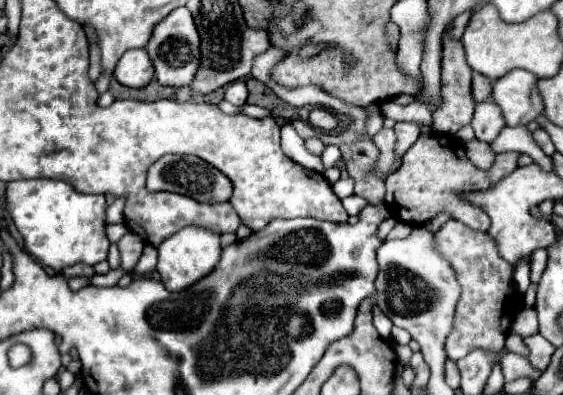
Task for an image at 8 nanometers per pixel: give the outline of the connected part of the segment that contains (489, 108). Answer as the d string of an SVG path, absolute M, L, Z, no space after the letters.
M494 101L476 103L472 127L478 140L492 143L504 129L504 115L500 113L500 107Z

